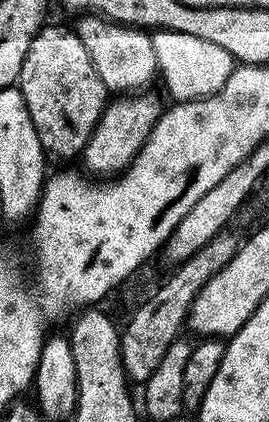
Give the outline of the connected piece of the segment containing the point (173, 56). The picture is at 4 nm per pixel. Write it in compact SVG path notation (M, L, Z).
M156 30L151 33L151 38L159 79L164 79L173 101L203 100L206 96L214 96L230 78L234 61L230 54L226 54L226 50L222 50L222 46L214 46L214 42L205 42L191 34L177 32Z

